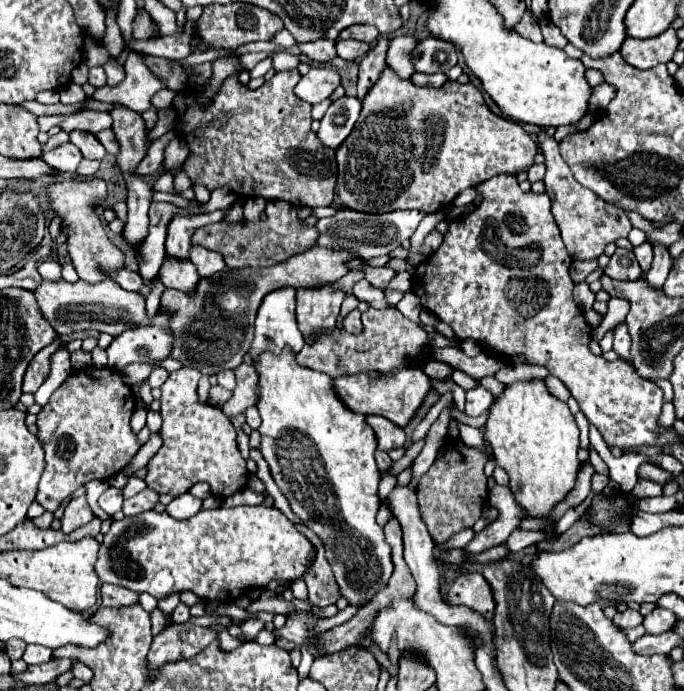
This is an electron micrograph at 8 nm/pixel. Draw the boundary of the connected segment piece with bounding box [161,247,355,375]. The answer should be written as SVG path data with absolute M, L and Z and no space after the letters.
M309 247L303 253L289 257L273 267L257 269L225 269L213 277L201 277L197 287L189 293L165 289L161 307L173 309L169 315L169 329L173 335L171 357L185 367L197 369L203 375L217 375L223 369L241 365L243 355L255 337L255 317L263 297L279 287L317 287L319 283L333 283L347 273L345 261L355 257L349 251L333 251L325 247Z

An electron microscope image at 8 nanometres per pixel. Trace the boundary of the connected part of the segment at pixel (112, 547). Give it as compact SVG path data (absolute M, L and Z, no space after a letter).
M219 507L219 509L201 509L197 515L193 515L191 519L187 521L177 521L173 519L171 515L167 513L157 513L157 511L147 511L143 515L137 515L131 523L131 517L125 517L121 521L113 521L109 533L103 537L103 543L101 543L101 549L99 549L99 557L97 557L97 563L95 563L95 571L101 579L101 583L113 583L113 585L121 585L121 587L127 587L131 591L147 591L151 593L153 597L161 599L169 593L181 593L183 589L191 589L197 597L205 599L205 601L219 601L219 603L231 603L235 599L239 599L245 591L249 591L251 587L267 587L271 581L295 581L303 575L303 569L307 565L307 561L311 559L311 553L313 553L313 545L311 541L307 541L297 529L295 525L277 509L277 507L233 507L233 509L227 509L227 507Z

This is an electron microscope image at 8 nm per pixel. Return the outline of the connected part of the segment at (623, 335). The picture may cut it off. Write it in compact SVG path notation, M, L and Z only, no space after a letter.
M625 321L619 323L619 325L615 327L615 331L613 331L613 339L615 339L615 341L613 341L613 349L619 353L619 357L631 361L631 355L629 355L631 337L629 337L629 333L627 333L627 323L625 323Z

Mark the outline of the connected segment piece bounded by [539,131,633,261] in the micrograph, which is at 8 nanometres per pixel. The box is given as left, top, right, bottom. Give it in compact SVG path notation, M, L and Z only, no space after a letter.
M545 131L539 133L539 147L545 153L545 165L547 165L547 173L543 179L545 191L551 195L553 215L561 229L561 237L565 241L569 255L573 259L581 259L581 261L597 259L609 243L616 242L619 237L628 236L633 225L631 225L627 213L615 205L601 201L599 195L591 193L589 189L583 189L581 183L575 181L567 163L561 159L557 141L553 137L547 137Z

